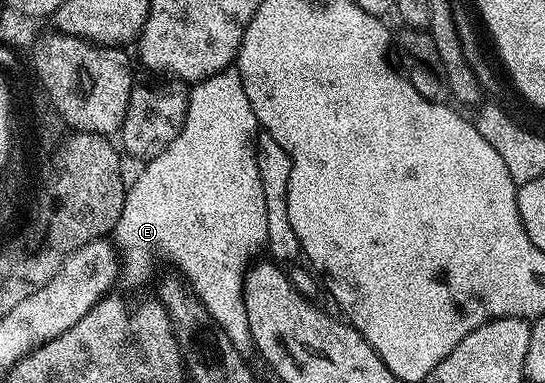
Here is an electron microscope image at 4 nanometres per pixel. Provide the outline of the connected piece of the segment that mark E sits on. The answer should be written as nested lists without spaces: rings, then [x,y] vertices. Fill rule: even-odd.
[[[237,69],[221,70],[216,76],[205,78],[203,82],[195,82],[189,87],[186,119],[176,136],[176,140],[172,140],[172,144],[168,144],[168,148],[164,148],[164,152],[160,152],[160,156],[156,156],[151,162],[145,163],[141,169],[138,179],[134,183],[132,181],[129,183],[124,208],[120,212],[120,220],[114,225],[112,231],[112,242],[120,259],[121,277],[123,279],[126,277],[132,285],[138,286],[141,282],[149,280],[150,273],[154,270],[154,258],[163,258],[164,261],[171,262],[179,270],[177,273],[184,279],[185,285],[193,290],[195,296],[204,304],[204,308],[210,313],[213,322],[228,336],[228,340],[232,340],[234,347],[243,356],[249,355],[254,341],[248,328],[248,312],[244,308],[244,296],[242,295],[246,271],[251,263],[259,257],[258,249],[265,242],[267,248],[270,249],[269,257],[279,264],[293,263],[297,259],[294,257],[299,257],[300,247],[296,240],[296,232],[292,232],[292,220],[288,220],[288,176],[292,176],[292,160],[288,156],[288,152],[284,152],[284,148],[280,148],[280,144],[276,144],[276,140],[272,140],[270,134],[260,133],[258,121],[252,112],[252,104],[248,104],[248,96],[244,92],[244,84],[240,80]],[[257,134],[260,135],[258,151],[254,154],[254,137]]]

